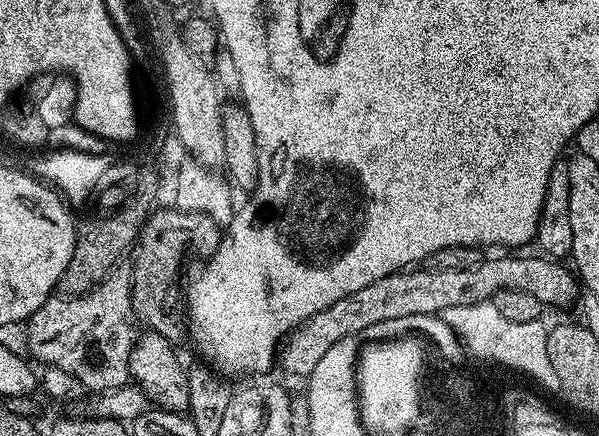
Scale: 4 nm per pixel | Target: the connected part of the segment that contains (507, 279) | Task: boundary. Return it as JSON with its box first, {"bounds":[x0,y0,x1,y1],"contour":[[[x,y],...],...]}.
{"bounds":[278,254,581,378],"contour":[[[542,254],[535,256],[499,256],[496,260],[480,259],[477,266],[469,266],[465,270],[449,270],[448,268],[437,268],[434,266],[419,266],[414,270],[404,270],[401,272],[391,272],[385,278],[377,278],[377,282],[372,282],[362,290],[355,291],[341,302],[333,302],[325,310],[313,314],[299,328],[294,328],[287,339],[283,341],[278,353],[278,367],[283,367],[285,371],[292,372],[295,376],[306,378],[313,374],[313,369],[317,362],[337,342],[341,342],[350,336],[358,337],[366,333],[369,326],[377,326],[377,322],[389,322],[389,318],[405,318],[413,314],[429,316],[442,313],[449,308],[456,308],[461,304],[481,304],[490,301],[501,290],[525,290],[525,294],[533,294],[544,306],[551,304],[571,304],[575,300],[575,295],[581,292],[581,284],[576,273],[570,267],[566,268],[566,263],[550,259]]]}

